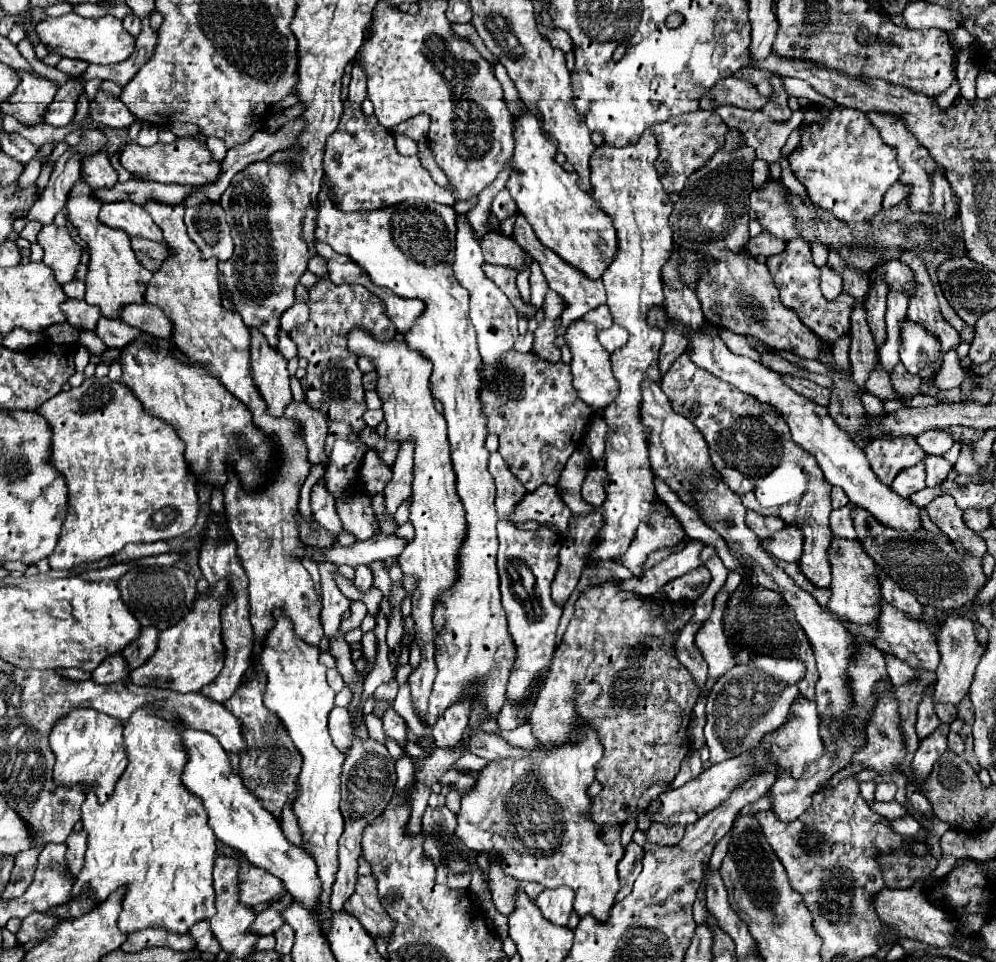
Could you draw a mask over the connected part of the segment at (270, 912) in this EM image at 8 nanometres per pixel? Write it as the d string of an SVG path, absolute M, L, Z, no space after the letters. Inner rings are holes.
M285 895L279 903L273 903L269 909L259 913L255 917L255 921L251 923L251 933L257 937L263 937L263 935L271 935L275 929L279 929L283 925L281 907L285 907L285 903L289 903L289 899L291 899L291 895Z

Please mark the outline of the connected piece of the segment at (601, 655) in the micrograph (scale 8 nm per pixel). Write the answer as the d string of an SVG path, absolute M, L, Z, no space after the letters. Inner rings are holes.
M609 581L599 587L591 587L577 599L575 613L571 617L567 631L563 633L559 647L555 649L549 677L535 701L529 719L533 737L541 745L577 743L577 733L569 733L569 719L577 723L581 719L583 725L595 729L599 743L605 749L595 771L595 779L603 785L603 789L597 797L591 799L589 819L599 825L623 825L625 819L637 809L637 801L647 787L651 787L657 781L671 783L677 777L679 765L691 749L687 725L691 719L691 711L699 699L699 689L693 683L691 673L673 655L675 633L669 633L665 629L665 621L673 615L669 601L663 601L661 609L655 603L651 605L641 601L631 591L619 591L617 585L617 581ZM645 683L651 685L647 697L661 703L659 711L647 711L643 709L643 705L635 703L633 695L641 699Z

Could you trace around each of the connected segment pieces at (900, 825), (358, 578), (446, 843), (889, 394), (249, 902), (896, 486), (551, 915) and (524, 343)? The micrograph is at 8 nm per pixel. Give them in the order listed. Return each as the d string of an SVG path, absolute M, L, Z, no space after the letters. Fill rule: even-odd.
M905 815L905 817L899 817L899 819L893 819L889 821L891 823L891 829L903 837L915 837L919 831L921 831L921 821L917 821L915 817L911 815Z
M357 567L355 569L355 587L361 591L367 591L373 585L373 575L369 567Z
M427 807L421 827L423 827L423 839L425 839L425 853L423 853L423 857L433 861L433 865L437 869L435 881L443 883L447 887L453 887L453 889L467 889L469 881L471 881L471 873L477 871L479 867L477 867L477 853L473 849L469 849L455 835L457 817L447 807L437 807L437 809Z
M877 359L877 365L875 369L871 371L867 383L865 383L865 391L875 395L879 401L891 401L891 399L899 399L897 393L893 391L893 385L891 385L891 379L889 379L889 373L883 369L881 361Z
M217 841L217 853L227 855L227 857L233 855L241 863L241 871L239 871L239 901L241 901L241 905L253 907L257 903L271 901L275 895L279 895L285 889L277 877L273 877L267 871L261 871L259 867L249 863L241 851L231 849L229 845Z
M917 463L917 467L909 467L897 475L893 481L893 491L901 497L909 497L925 487L925 463Z
M569 887L543 889L535 897L535 905L543 913L543 917L549 919L551 923L567 925L567 919L573 911L573 891Z
M527 331L525 335L519 335L519 337L515 339L515 347L513 347L513 349L519 351L519 353L529 353L529 351L533 349L533 333Z

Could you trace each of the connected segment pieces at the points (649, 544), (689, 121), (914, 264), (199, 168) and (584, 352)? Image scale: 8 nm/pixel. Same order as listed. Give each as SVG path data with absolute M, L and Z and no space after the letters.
M663 509L649 515L651 525L641 525L633 537L631 547L627 553L617 557L615 561L625 565L635 577L641 577L641 567L647 561L649 553L665 547L675 547L681 541L685 541L687 533L679 519L673 515L673 511Z
M695 111L687 115L677 115L669 117L669 121L657 123L651 127L651 133L655 135L661 155L657 159L657 171L659 171L660 181L664 184L667 181L667 193L679 193L685 189L685 183L689 181L689 175L697 171L699 167L705 165L713 157L717 149L723 147L725 135L727 135L727 125L721 121L721 117L715 111Z
M899 247L897 251L901 253L899 261L903 261L913 271L913 281L917 285L915 287L915 293L911 295L911 301L909 301L907 317L909 319L915 319L917 323L925 325L929 333L937 335L941 339L941 343L943 343L941 355L945 355L945 351L949 351L951 347L959 345L961 337L959 337L959 333L941 315L939 301L935 297L933 283L931 283L931 279L927 275L927 269L925 269L923 259L915 251L907 251L903 247Z
M183 137L175 139L169 145L155 143L153 147L141 147L137 143L127 145L125 151L121 153L121 165L133 173L141 175L143 179L157 181L157 183L179 183L179 185L189 185L189 187L205 187L217 181L221 175L221 161L215 161L213 155L209 153L205 143L199 143L193 137Z
M579 319L577 323L573 323L573 327L569 327L569 331L565 333L565 341L571 349L573 361L571 361L571 371L573 371L573 387L579 393L579 399L585 401L589 407L593 407L595 411L605 409L617 395L619 395L619 383L611 371L611 361L609 361L609 353L601 347L601 343L597 341L597 329L591 323L585 323L583 319Z

